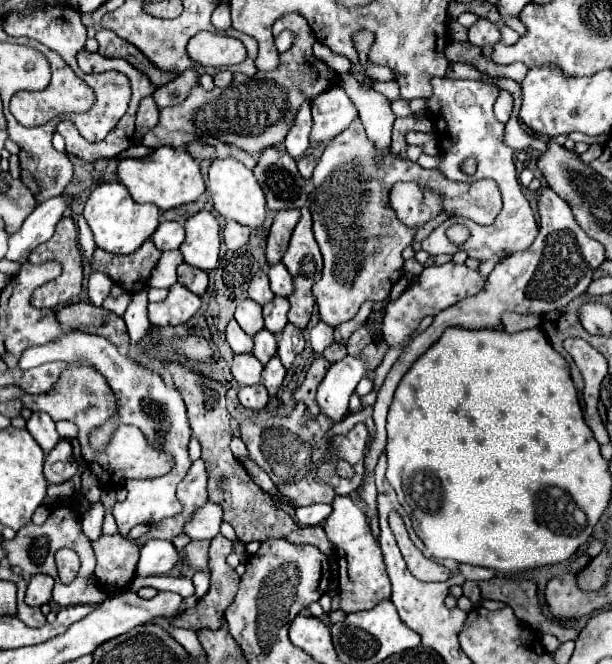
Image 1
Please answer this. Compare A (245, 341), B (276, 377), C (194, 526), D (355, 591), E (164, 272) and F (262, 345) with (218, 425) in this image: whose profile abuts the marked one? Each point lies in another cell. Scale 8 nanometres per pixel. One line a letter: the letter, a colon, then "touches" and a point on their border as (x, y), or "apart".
A: apart
B: apart
C: touches (219, 506)
D: touches (329, 540)
E: apart
F: apart

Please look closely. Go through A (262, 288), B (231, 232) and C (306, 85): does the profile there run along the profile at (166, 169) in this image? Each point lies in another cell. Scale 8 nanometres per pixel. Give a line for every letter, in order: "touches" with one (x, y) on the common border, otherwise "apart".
A: apart
B: apart
C: touches (169, 145)

